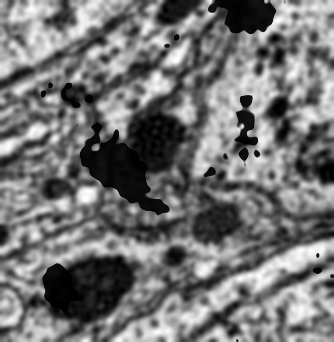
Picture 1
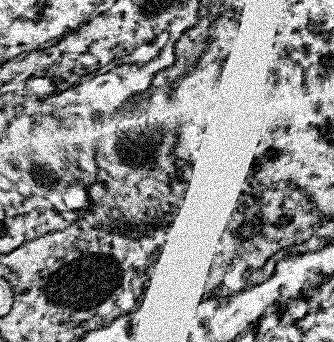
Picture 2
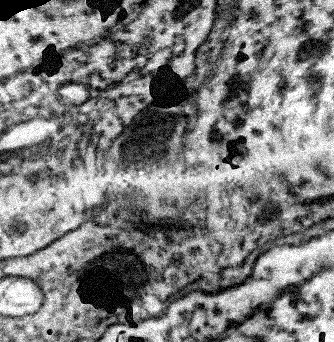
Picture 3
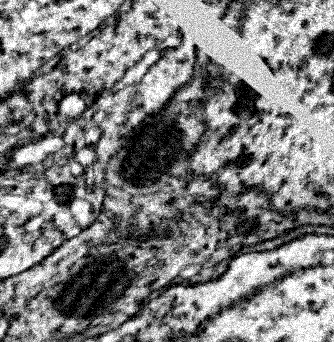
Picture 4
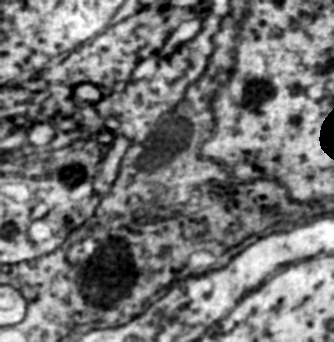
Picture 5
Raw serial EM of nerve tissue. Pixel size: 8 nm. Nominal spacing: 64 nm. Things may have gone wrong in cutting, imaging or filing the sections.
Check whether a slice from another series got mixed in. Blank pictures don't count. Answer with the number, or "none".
none

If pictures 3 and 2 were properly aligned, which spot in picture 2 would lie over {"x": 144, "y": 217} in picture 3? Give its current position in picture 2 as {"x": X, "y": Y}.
{"x": 128, "y": 218}

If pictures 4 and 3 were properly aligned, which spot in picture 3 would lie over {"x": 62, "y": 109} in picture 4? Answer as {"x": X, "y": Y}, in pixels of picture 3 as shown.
{"x": 66, "y": 93}

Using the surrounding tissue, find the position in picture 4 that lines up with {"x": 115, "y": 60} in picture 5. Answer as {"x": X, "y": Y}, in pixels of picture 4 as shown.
{"x": 107, "y": 61}

